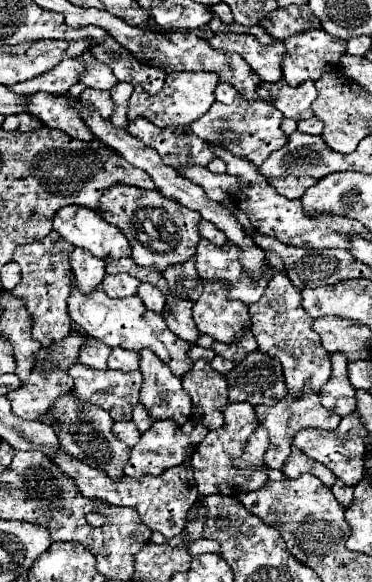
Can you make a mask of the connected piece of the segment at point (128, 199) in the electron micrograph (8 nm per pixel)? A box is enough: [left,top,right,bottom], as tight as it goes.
[100,185,200,271]

